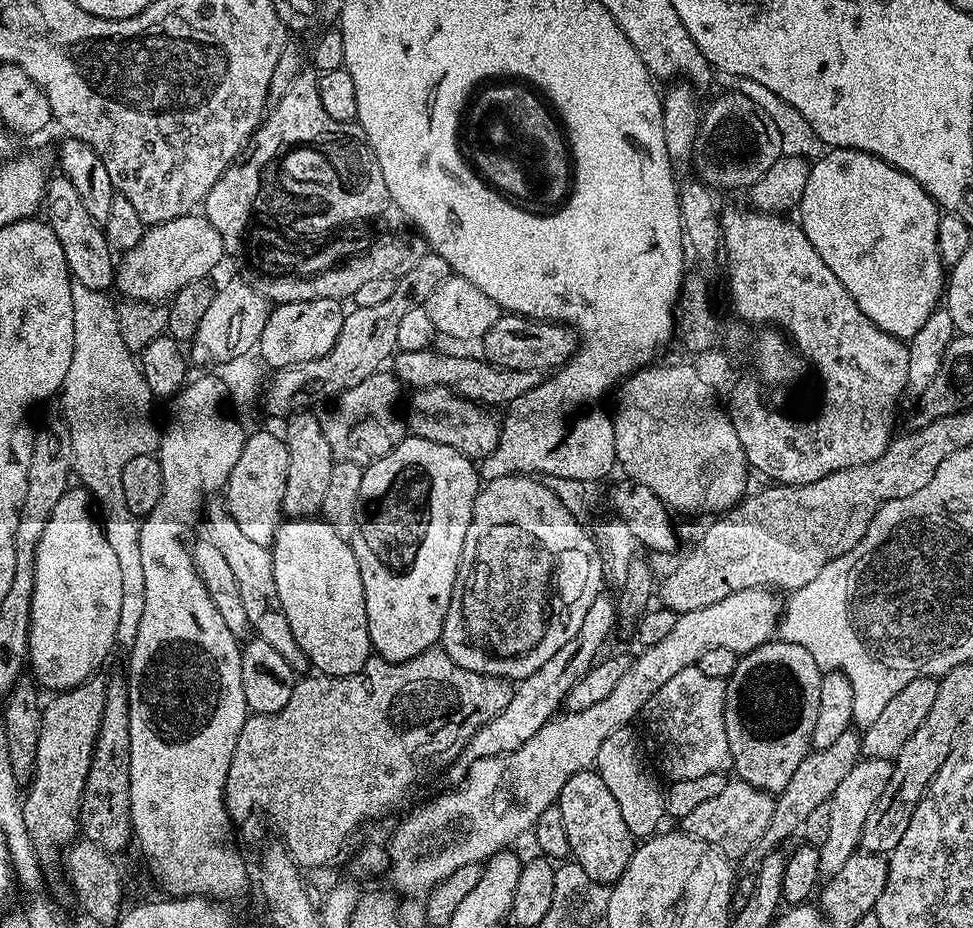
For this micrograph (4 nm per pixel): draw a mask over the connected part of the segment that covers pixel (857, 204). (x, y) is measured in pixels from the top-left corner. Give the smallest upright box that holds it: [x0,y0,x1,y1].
[798,148,946,342]

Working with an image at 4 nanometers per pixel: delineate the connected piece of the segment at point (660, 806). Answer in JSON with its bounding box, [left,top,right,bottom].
[594,726,666,838]

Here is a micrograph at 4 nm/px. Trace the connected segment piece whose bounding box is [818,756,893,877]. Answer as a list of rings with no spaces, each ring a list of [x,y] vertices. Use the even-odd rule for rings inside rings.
[[[873,756],[862,758],[854,766],[854,770],[850,770],[850,774],[846,774],[846,778],[842,778],[838,790],[834,790],[832,799],[828,801],[830,838],[826,838],[826,842],[818,845],[820,871],[825,877],[842,870],[842,866],[846,866],[846,862],[850,862],[850,858],[856,855],[860,848],[862,826],[866,826],[866,818],[870,818],[870,810],[874,810],[878,798],[882,798],[882,790],[886,790],[886,782],[890,782],[892,765],[892,760],[879,760]]]

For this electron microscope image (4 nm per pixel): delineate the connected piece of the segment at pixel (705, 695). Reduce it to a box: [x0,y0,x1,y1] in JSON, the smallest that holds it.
[642,666,732,781]

